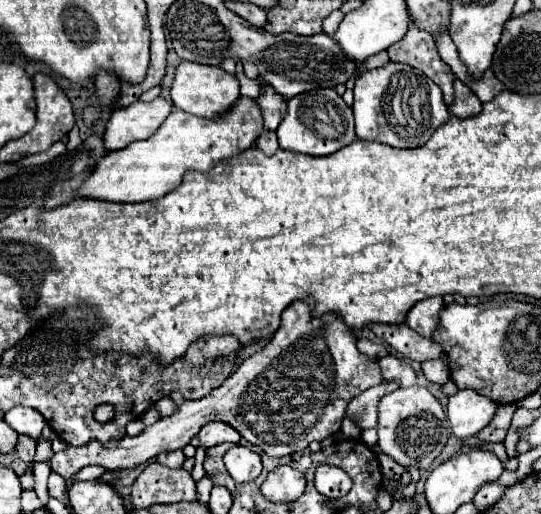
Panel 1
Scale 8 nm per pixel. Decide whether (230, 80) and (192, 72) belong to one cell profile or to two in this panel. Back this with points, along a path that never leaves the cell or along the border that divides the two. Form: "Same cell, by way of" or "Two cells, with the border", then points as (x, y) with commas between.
Same cell, by way of (223, 87)

